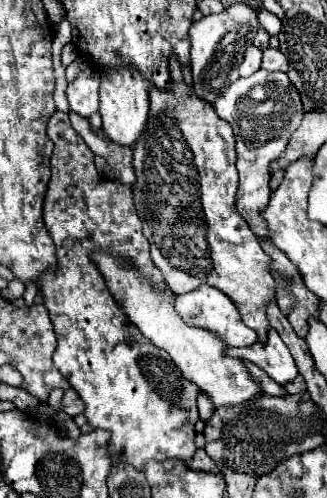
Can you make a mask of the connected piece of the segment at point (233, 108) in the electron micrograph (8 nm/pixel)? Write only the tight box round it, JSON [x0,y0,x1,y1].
[214,70,304,240]

